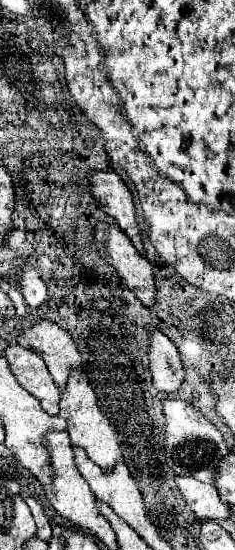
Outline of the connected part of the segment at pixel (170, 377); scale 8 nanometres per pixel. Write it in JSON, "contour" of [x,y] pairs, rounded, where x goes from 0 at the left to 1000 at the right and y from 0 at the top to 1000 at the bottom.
{"contour":[[[672,598],[638,602],[630,649],[664,660],[664,689],[647,689],[672,711],[749,711],[783,693],[783,671],[766,664],[766,645],[740,624]]]}

